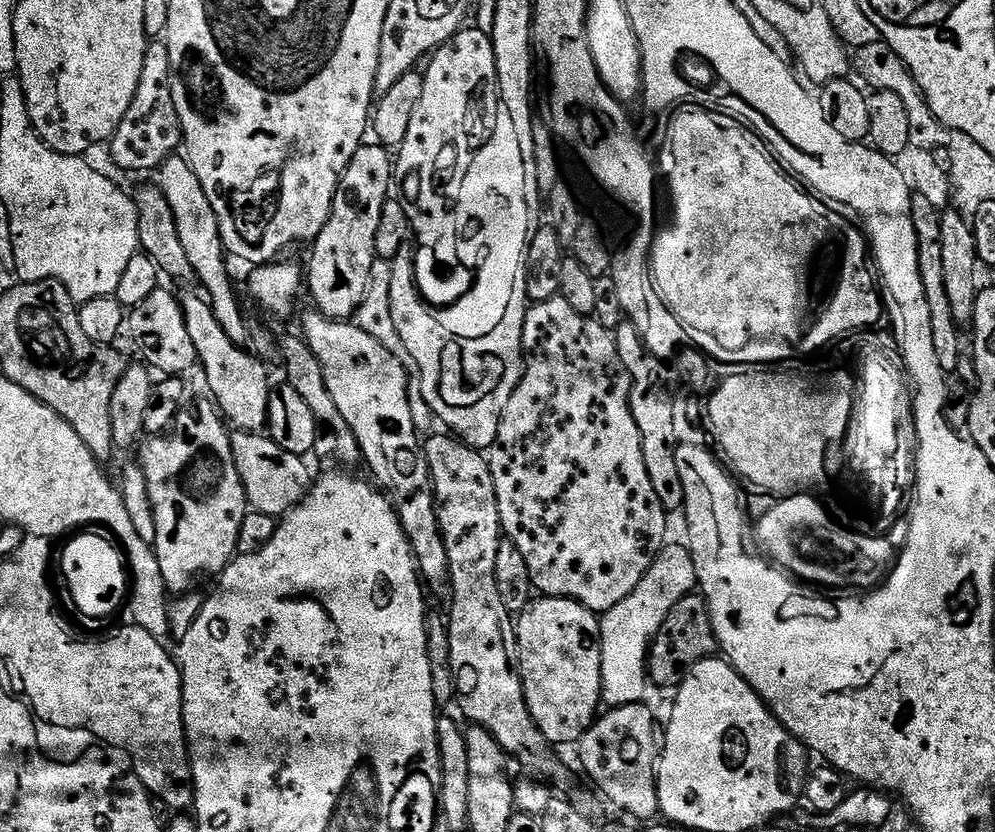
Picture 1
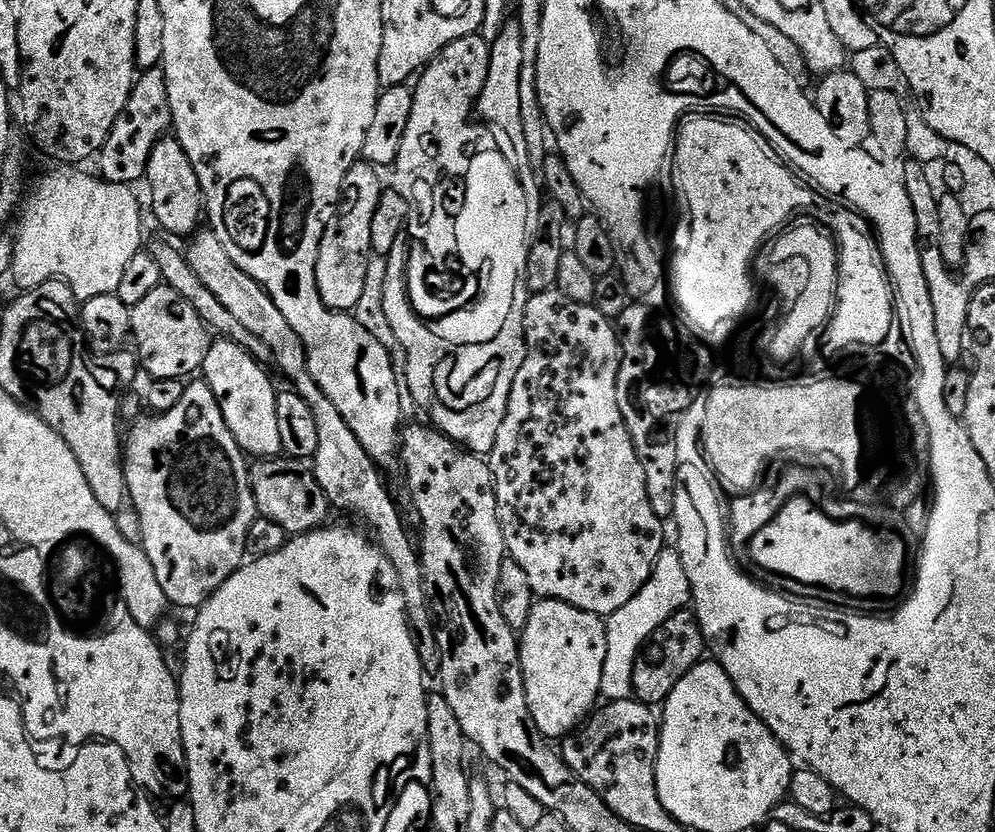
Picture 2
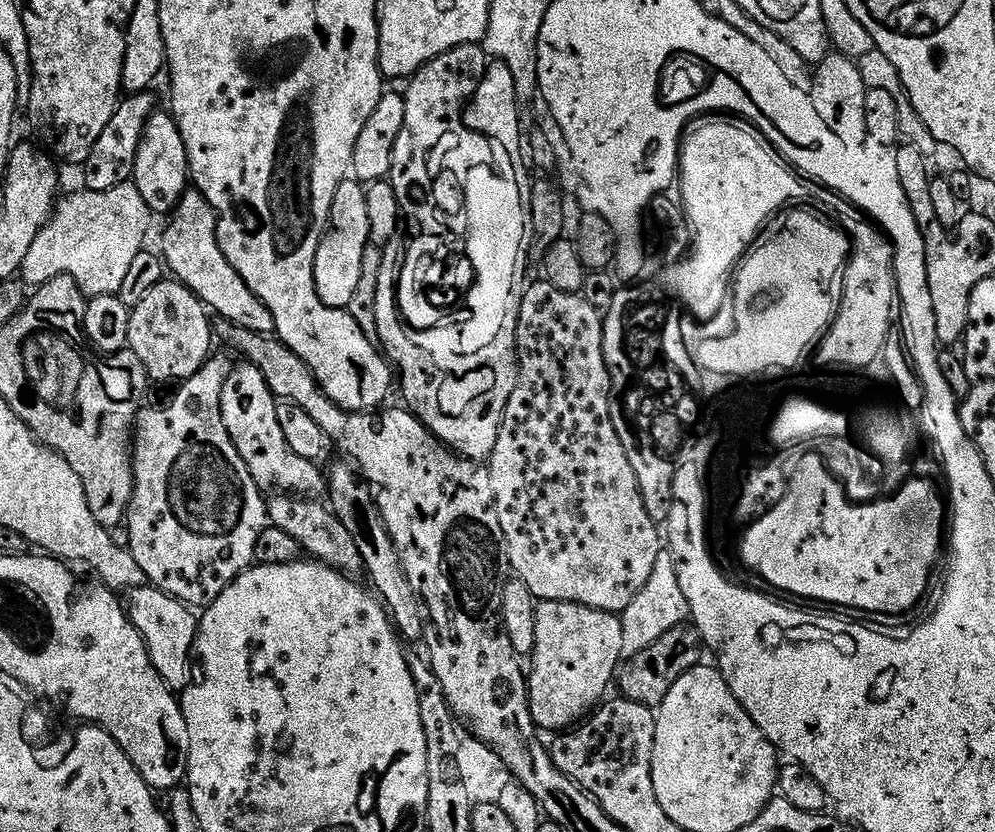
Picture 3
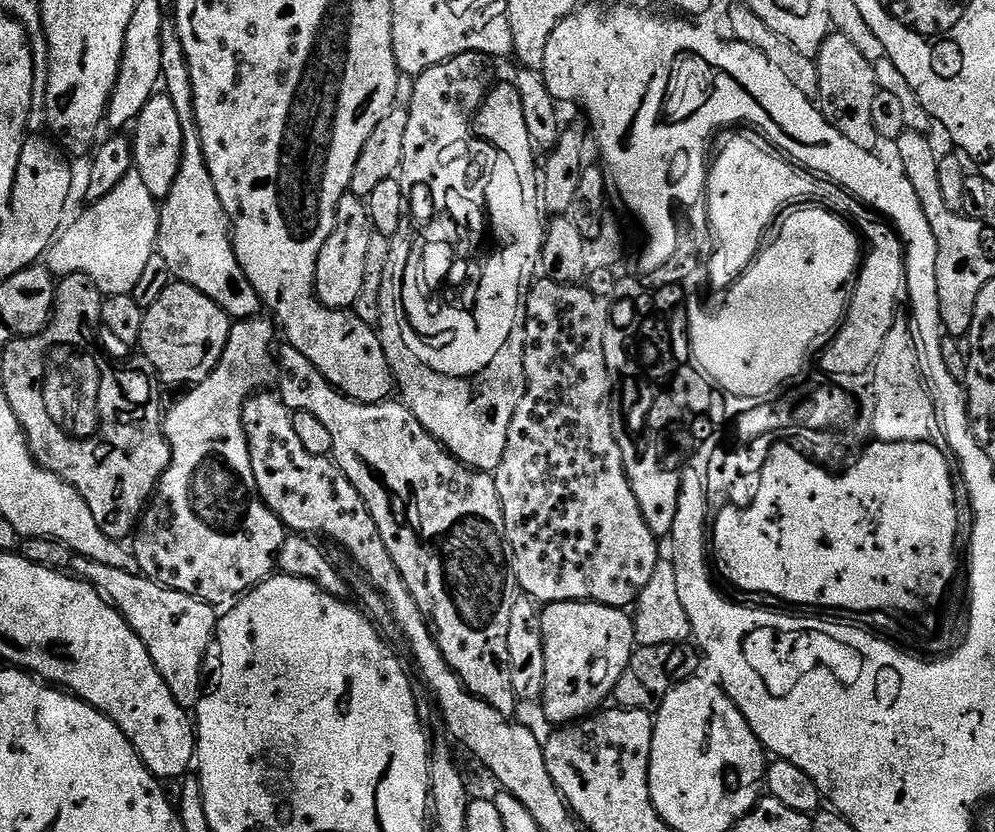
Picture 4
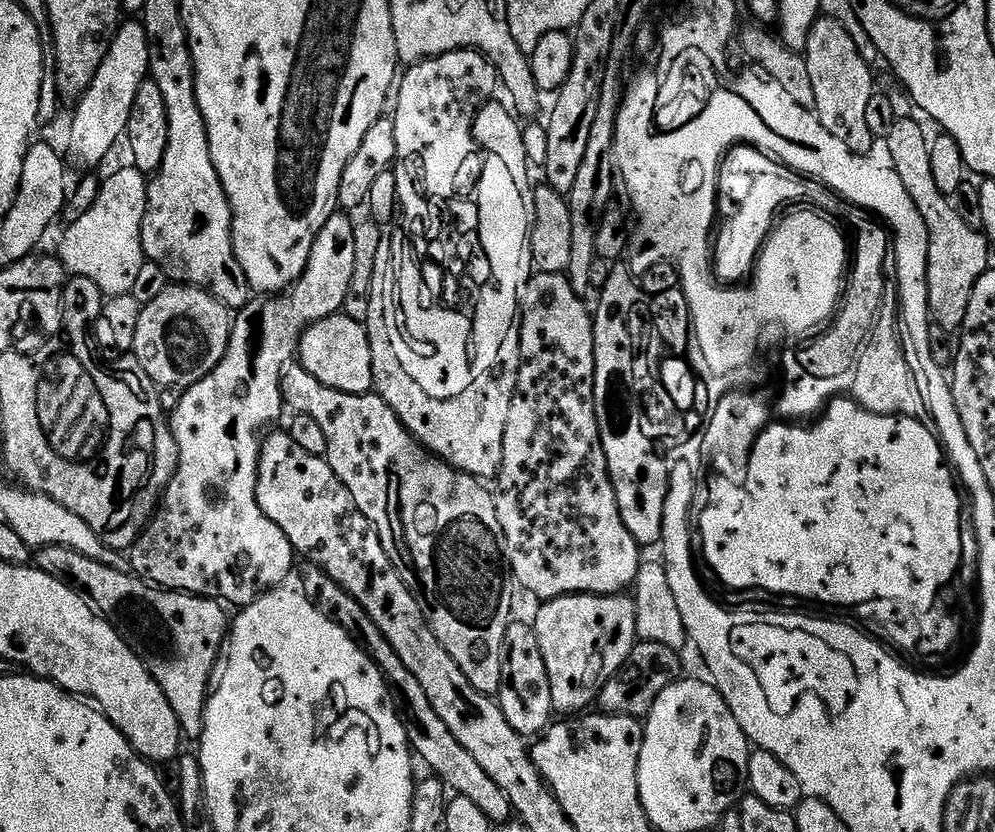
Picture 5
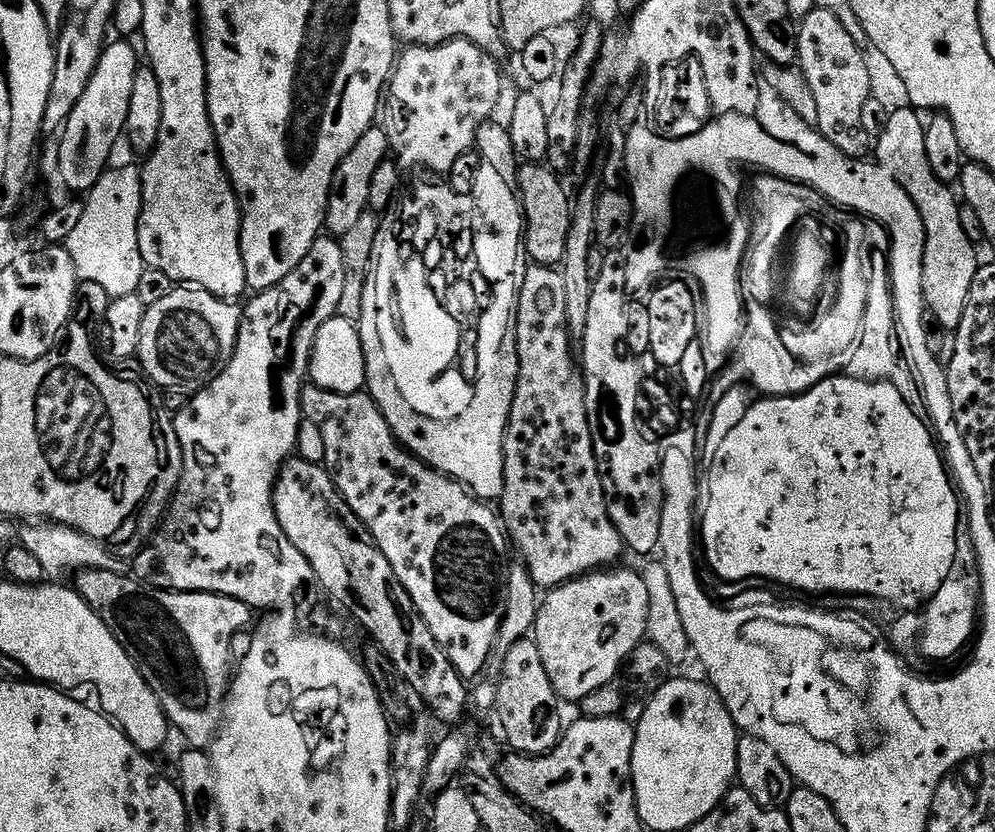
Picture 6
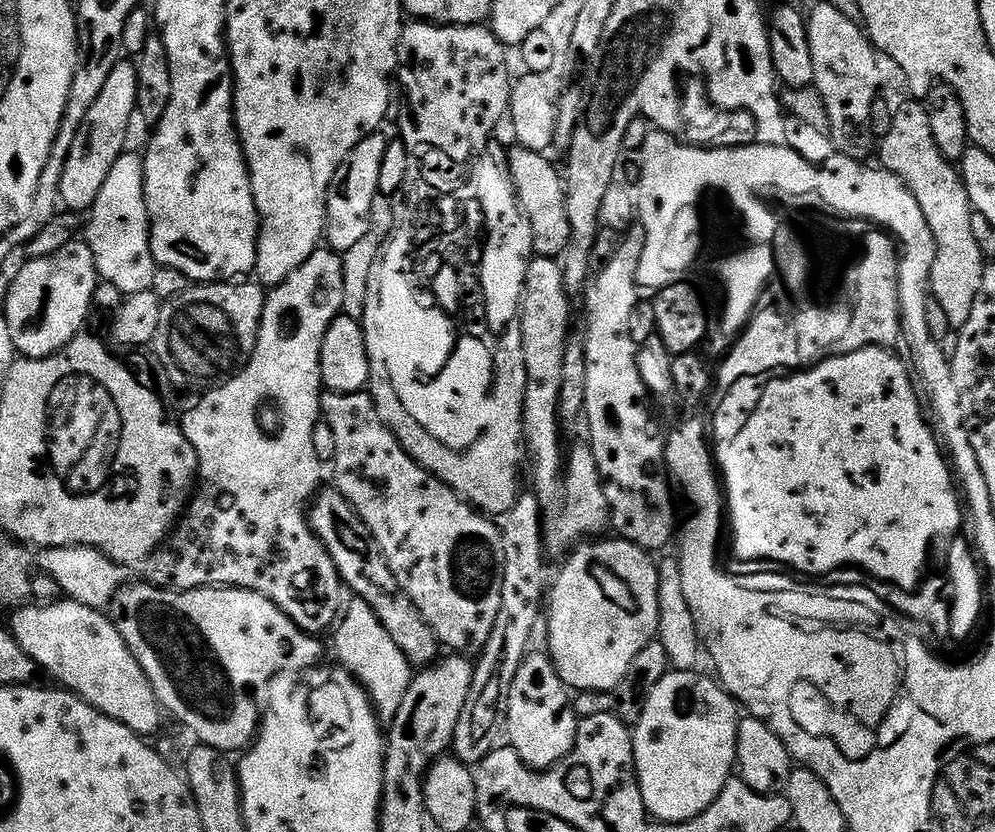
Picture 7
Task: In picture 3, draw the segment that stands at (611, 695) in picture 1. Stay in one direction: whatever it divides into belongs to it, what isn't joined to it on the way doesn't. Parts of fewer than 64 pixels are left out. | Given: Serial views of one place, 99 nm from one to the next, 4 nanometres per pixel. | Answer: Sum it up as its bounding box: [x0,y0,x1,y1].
[622,550,689,658]

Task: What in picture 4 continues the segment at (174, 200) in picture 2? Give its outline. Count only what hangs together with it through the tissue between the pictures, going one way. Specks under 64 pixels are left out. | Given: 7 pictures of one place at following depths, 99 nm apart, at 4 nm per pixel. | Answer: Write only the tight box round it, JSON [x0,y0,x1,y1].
[130,95,184,198]

